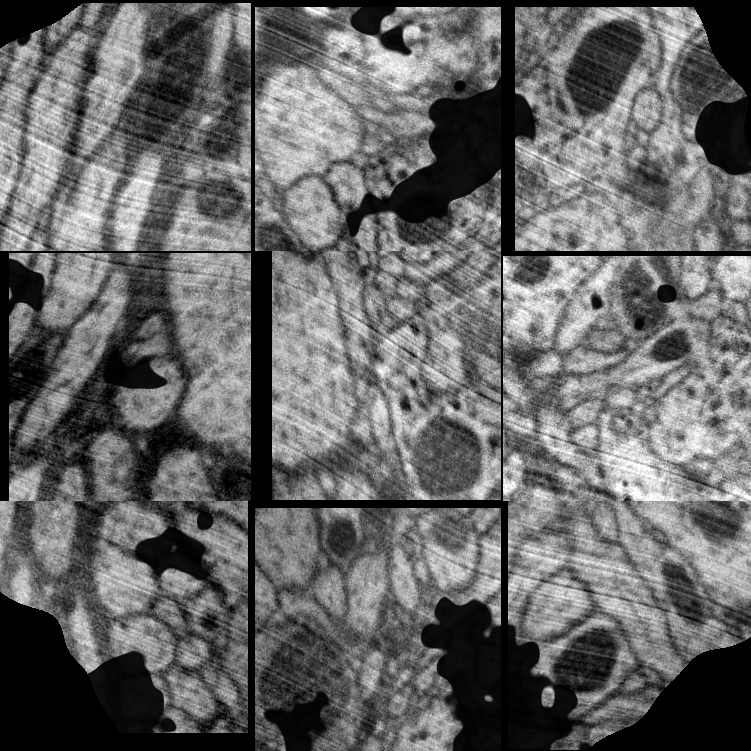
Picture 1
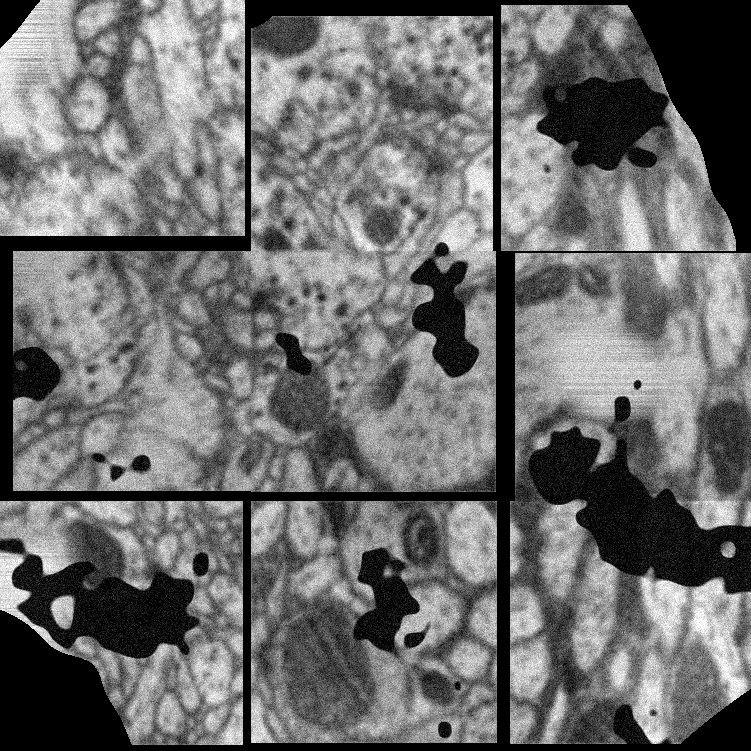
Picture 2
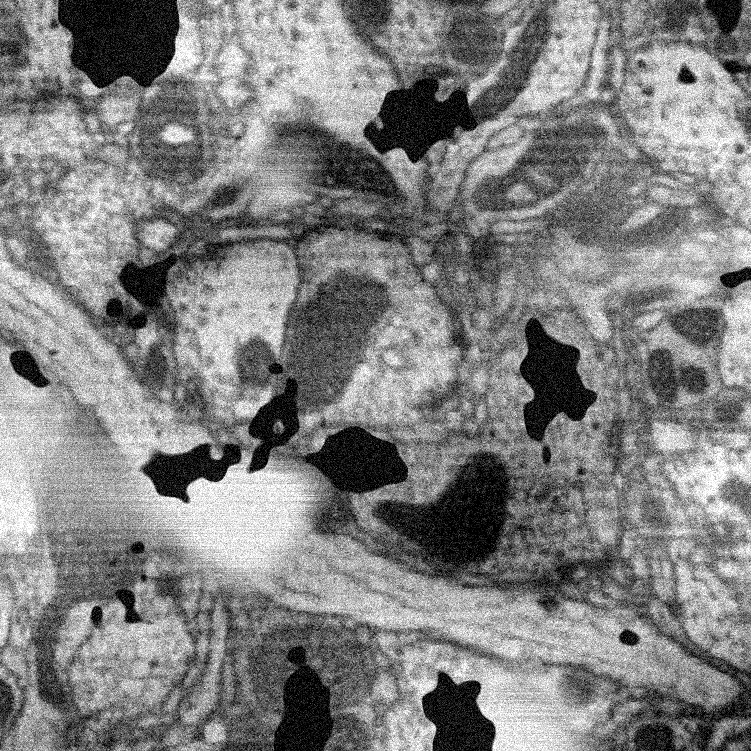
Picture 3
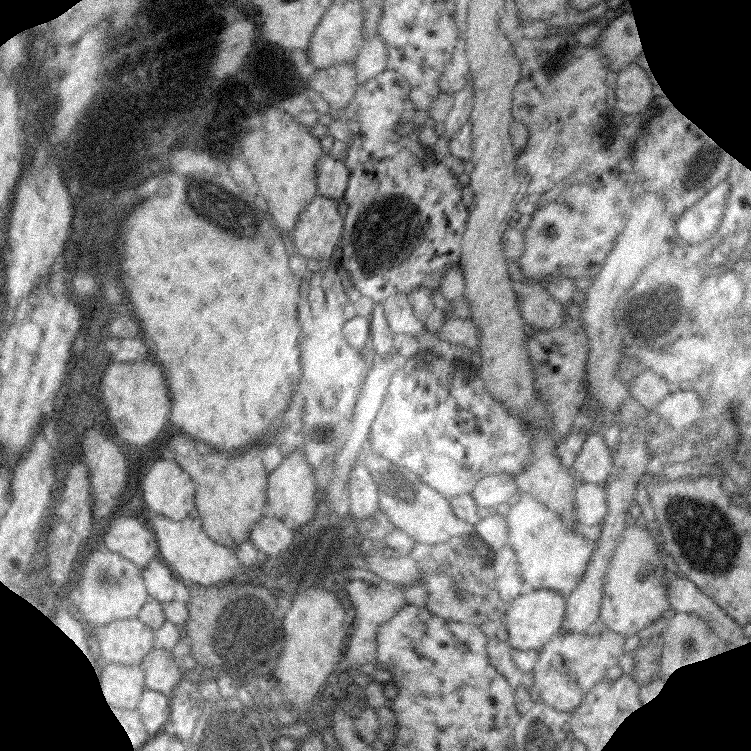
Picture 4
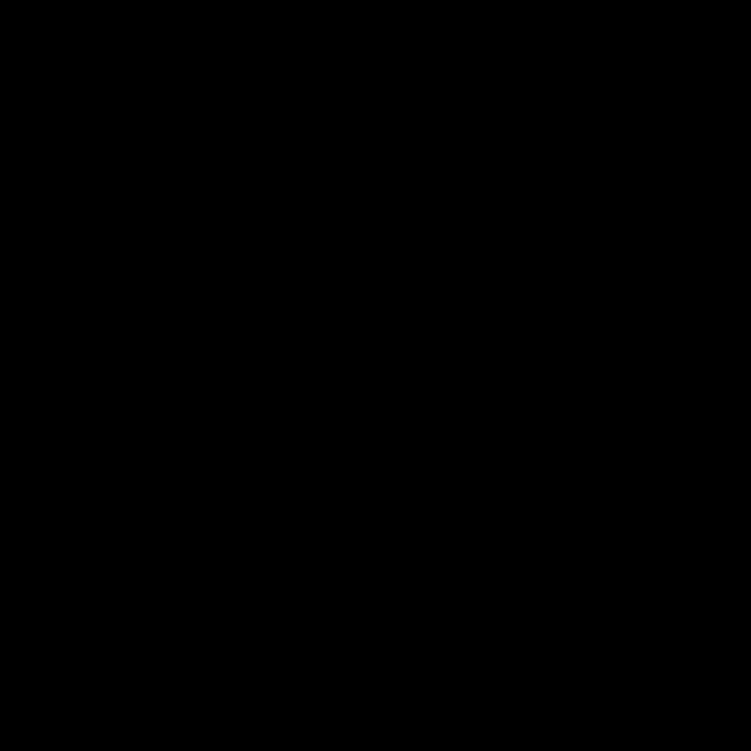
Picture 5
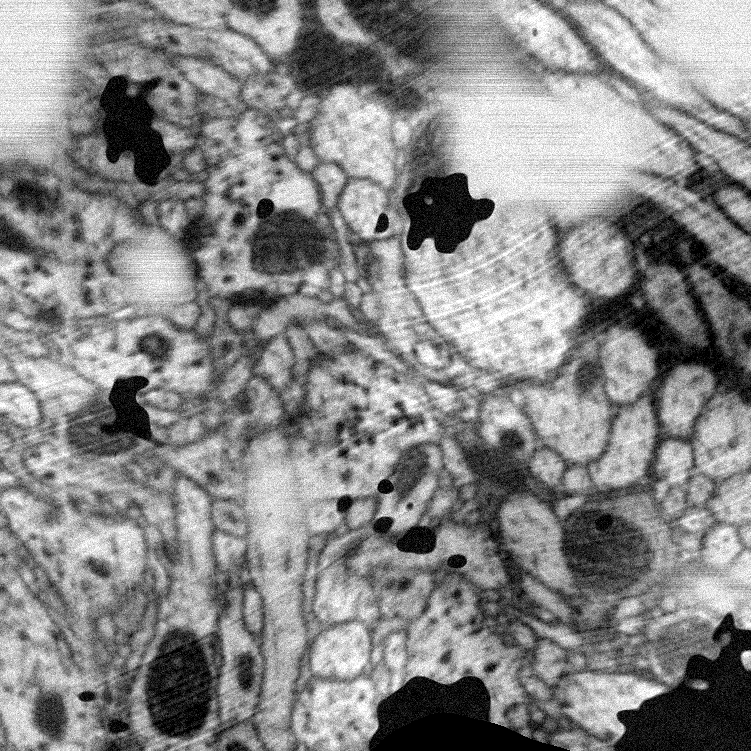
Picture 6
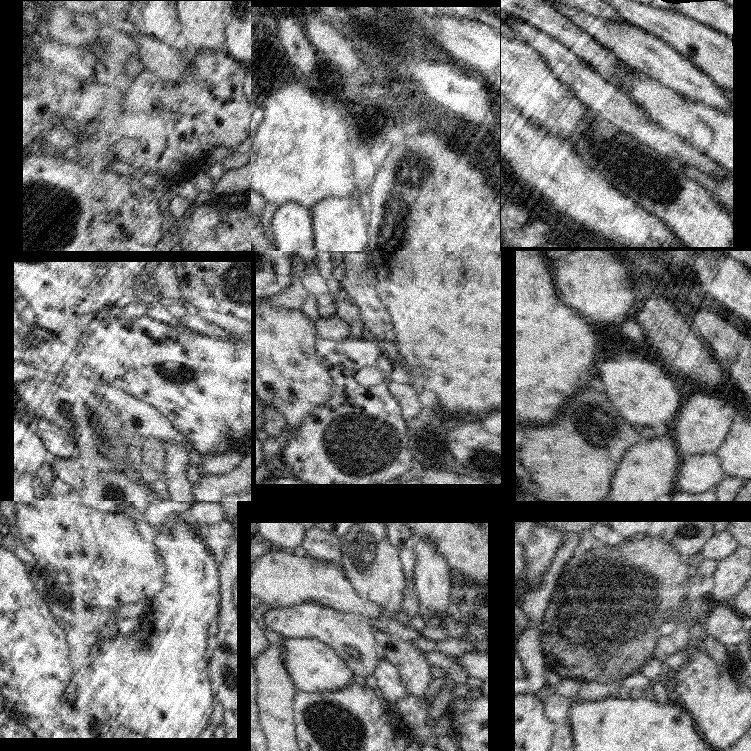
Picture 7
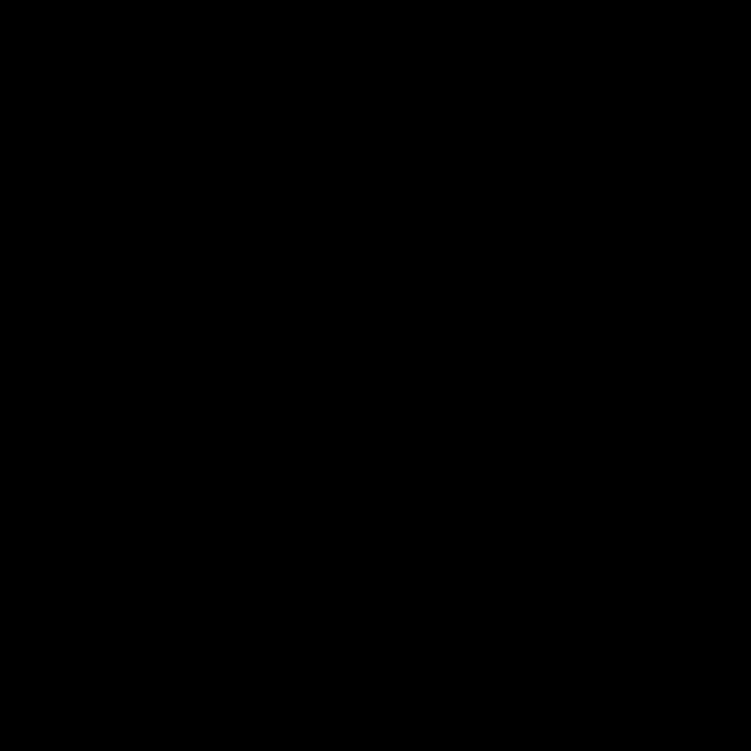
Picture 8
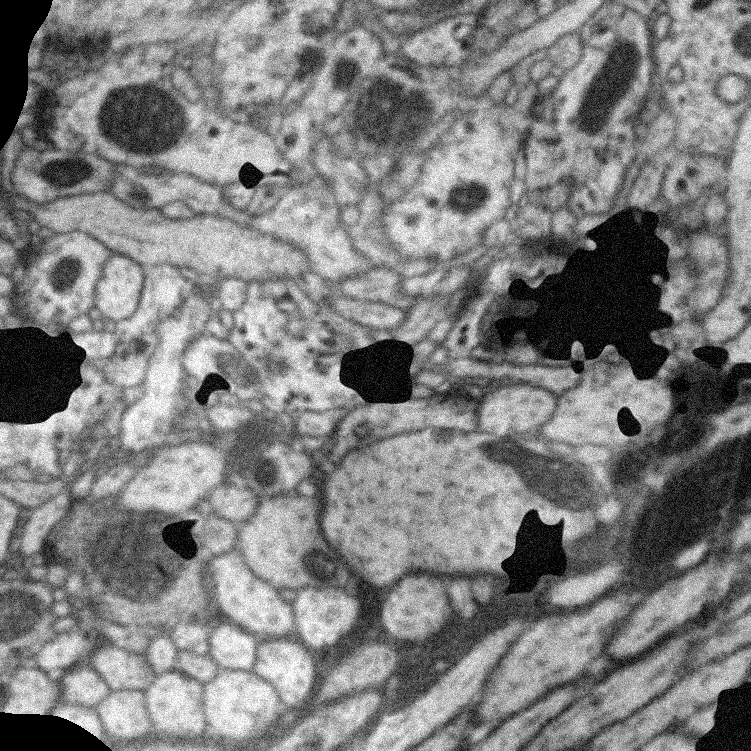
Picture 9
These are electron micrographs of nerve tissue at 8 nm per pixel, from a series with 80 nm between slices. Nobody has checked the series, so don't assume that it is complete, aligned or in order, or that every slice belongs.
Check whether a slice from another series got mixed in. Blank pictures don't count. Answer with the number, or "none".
3

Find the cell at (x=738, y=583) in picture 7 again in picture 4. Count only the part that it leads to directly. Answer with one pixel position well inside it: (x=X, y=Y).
(x=160, y=674)

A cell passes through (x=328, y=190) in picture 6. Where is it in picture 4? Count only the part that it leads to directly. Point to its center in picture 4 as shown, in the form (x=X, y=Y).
(x=332, y=177)

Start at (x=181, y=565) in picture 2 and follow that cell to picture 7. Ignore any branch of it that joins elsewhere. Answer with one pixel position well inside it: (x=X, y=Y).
(x=415, y=669)

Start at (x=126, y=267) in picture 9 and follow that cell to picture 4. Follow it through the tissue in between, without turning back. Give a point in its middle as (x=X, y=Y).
(x=535, y=616)

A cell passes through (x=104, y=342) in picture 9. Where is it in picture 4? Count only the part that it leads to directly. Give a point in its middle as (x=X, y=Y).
(x=498, y=657)

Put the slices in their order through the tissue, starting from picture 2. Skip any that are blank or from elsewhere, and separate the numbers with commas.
2, 7, 1, 9, 6, 4

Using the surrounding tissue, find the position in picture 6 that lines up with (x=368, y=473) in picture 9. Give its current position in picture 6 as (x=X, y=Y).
(x=475, y=344)

